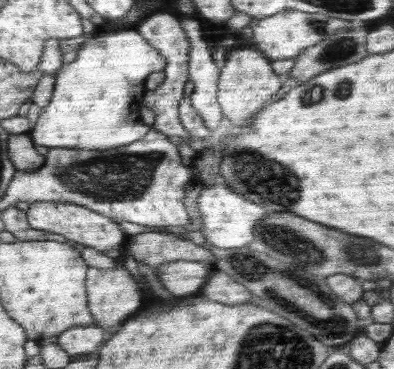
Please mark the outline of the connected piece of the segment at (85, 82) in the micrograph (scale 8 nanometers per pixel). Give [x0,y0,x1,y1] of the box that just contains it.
[28,29,167,151]

